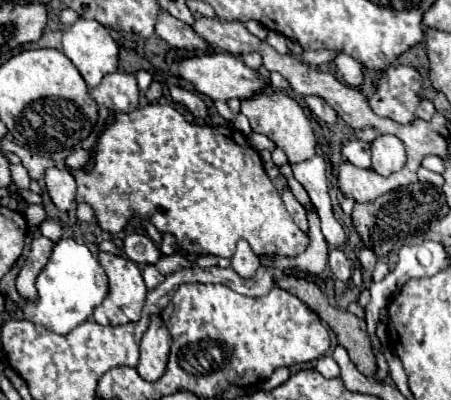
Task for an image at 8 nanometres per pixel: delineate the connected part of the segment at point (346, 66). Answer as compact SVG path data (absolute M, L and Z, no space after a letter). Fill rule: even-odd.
M348 54L334 56L334 66L336 66L336 72L340 74L340 78L344 80L344 84L348 84L350 88L358 88L364 84L362 64L358 60L354 60L352 56L348 56Z

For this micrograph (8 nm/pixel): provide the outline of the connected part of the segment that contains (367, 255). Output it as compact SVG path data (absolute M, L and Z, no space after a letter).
M362 244L362 248L360 248L360 266L364 270L364 278L366 280L372 280L372 268L374 268L376 262L378 262L378 258L372 252L372 248L368 248L368 246Z

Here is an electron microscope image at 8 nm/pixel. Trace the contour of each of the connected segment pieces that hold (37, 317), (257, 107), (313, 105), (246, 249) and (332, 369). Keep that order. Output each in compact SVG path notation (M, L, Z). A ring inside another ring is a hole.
M62 238L54 246L50 262L40 272L36 288L38 298L26 300L22 306L24 318L60 336L66 336L78 324L86 322L92 316L94 308L102 304L102 300L108 294L108 276L100 262L92 256L92 252L84 244L78 244L74 238Z
M270 86L256 94L256 98L242 100L242 110L240 110L252 126L252 132L268 136L278 148L282 148L288 156L288 162L304 162L316 154L316 136L312 130L310 120L306 118L304 110L294 102L292 98L274 92Z
M308 96L308 98L306 98L306 104L308 104L308 108L312 110L312 114L318 116L322 122L326 122L326 124L336 124L336 112L334 112L322 98Z
M240 240L236 254L232 256L232 270L236 274L240 274L242 278L252 278L260 266L260 258L256 254L252 254L252 248L248 246L248 242Z
M322 356L322 358L318 358L316 370L318 370L322 376L326 376L326 378L334 378L334 376L340 374L340 368L338 368L338 364L334 362L332 356Z

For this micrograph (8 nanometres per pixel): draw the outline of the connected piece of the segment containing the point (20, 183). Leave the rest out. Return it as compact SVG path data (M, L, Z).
M12 166L12 182L20 188L20 190L28 190L30 186L30 176L26 172L24 166Z

